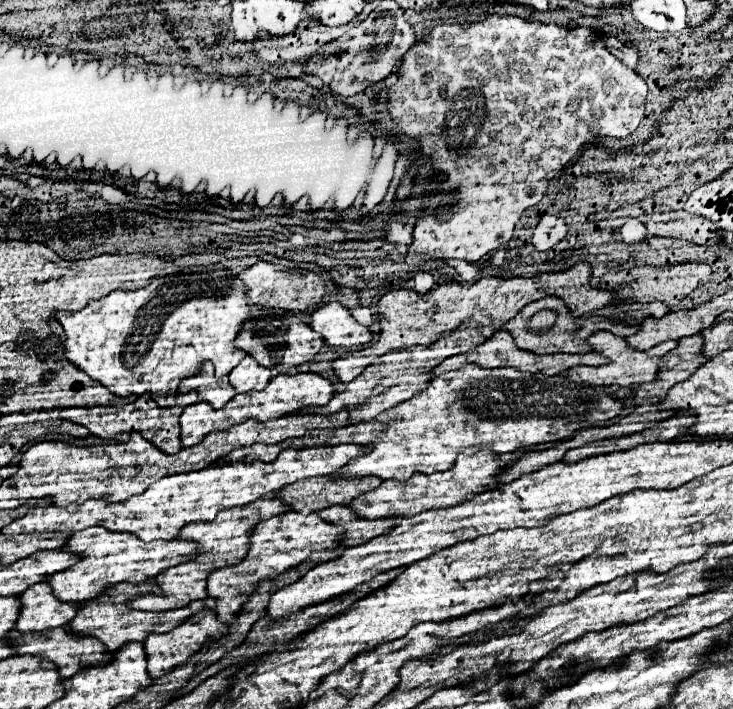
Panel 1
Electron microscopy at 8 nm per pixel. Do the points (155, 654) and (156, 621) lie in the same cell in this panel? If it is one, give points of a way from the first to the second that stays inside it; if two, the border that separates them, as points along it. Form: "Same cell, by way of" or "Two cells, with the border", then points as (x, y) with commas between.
Two cells, with the border (143, 643), (151, 633), (170, 632), (170, 630), (176, 628), (178, 624), (189, 619), (190, 616), (199, 612), (202, 608), (215, 609)

